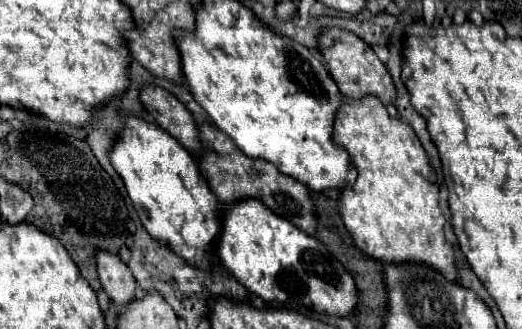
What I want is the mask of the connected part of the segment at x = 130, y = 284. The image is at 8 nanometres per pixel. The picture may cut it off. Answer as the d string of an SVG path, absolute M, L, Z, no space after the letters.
M108 252L98 254L98 276L104 286L104 292L116 304L130 304L136 298L136 280L130 268L120 260L120 256L112 256Z

